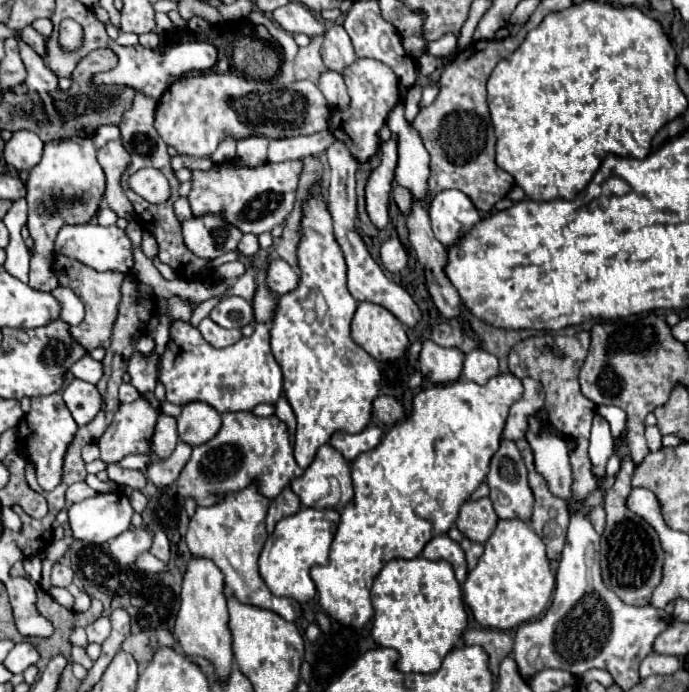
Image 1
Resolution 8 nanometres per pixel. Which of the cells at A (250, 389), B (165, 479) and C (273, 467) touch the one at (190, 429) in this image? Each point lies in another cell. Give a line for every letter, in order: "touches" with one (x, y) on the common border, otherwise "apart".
A: touches (206, 404)
B: touches (186, 443)
C: touches (213, 436)

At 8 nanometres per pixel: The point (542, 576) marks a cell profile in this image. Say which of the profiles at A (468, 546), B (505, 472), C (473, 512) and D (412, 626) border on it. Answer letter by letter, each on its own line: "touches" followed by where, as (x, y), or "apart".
A: touches (478, 559)
B: touches (516, 518)
C: touches (492, 531)
D: touches (463, 598)

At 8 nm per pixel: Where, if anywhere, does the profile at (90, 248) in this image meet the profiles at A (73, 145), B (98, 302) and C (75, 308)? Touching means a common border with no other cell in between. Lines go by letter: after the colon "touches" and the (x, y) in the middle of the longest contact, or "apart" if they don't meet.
A: touches (67, 224)
B: touches (90, 266)
C: apart

